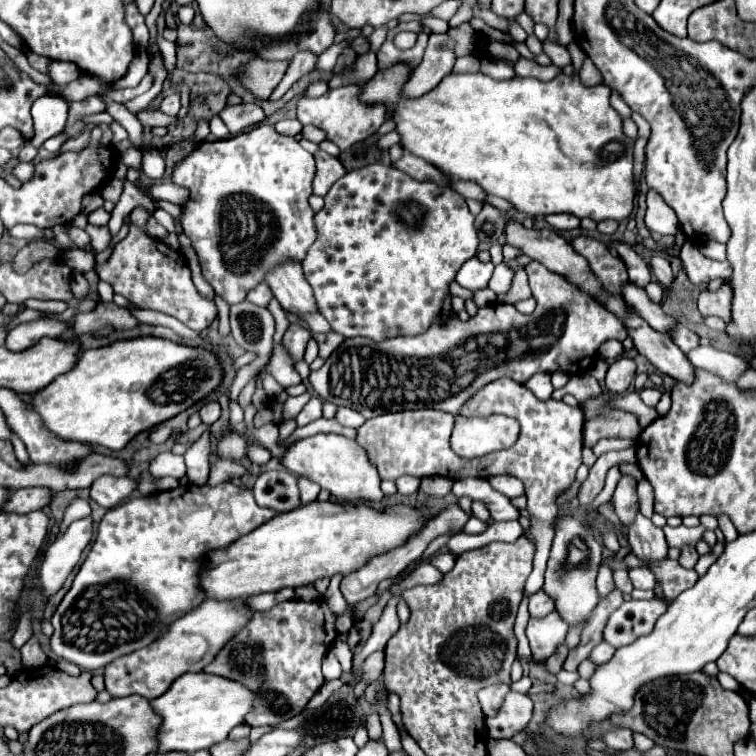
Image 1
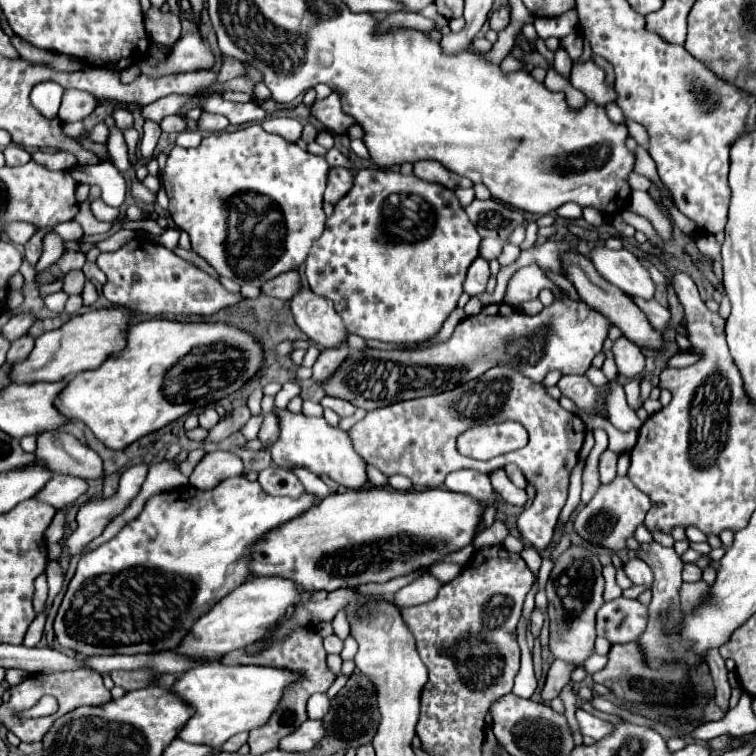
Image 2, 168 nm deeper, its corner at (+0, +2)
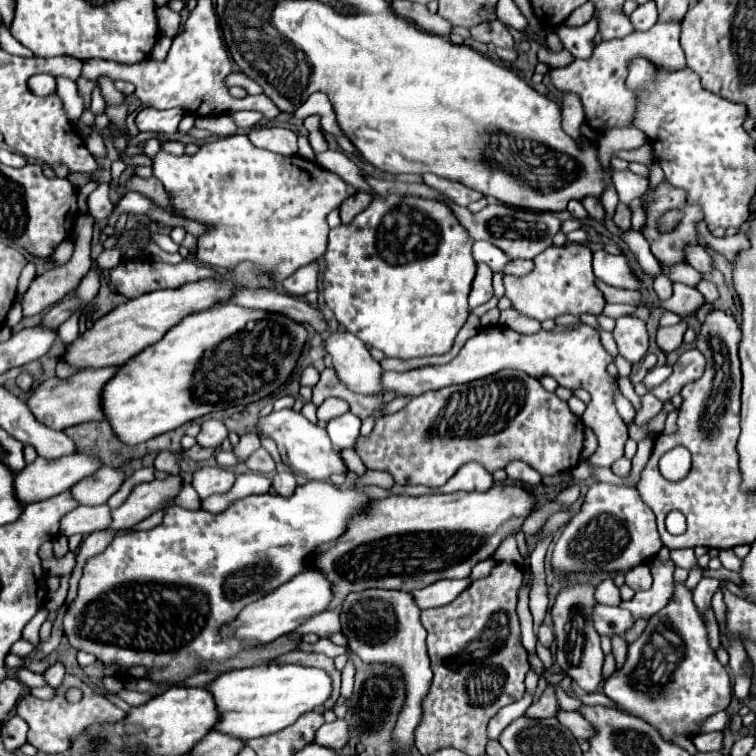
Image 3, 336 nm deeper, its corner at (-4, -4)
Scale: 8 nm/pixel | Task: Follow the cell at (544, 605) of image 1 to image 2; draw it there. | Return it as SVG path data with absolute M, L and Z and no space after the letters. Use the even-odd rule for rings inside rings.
M535 607L533 613L531 613L531 633L533 633L535 637L539 637L539 631L541 631L541 627L543 627L543 621L545 621L543 611L541 611L539 607Z

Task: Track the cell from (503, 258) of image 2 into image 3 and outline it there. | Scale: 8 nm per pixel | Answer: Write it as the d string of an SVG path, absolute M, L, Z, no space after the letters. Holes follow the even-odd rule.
M511 259L503 269L503 273L509 273L509 275L527 275L531 271L533 271L533 261L529 259Z

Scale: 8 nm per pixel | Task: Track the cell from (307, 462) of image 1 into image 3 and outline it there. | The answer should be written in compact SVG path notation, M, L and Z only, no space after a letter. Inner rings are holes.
M293 409L273 411L267 417L261 417L255 425L255 431L265 435L265 437L271 437L277 443L281 461L299 477L325 481L333 473L345 473L347 471L345 463L341 461L337 449L333 447L329 435L327 435L327 431L317 427L315 423L311 423L307 417L303 417L301 413L297 413Z

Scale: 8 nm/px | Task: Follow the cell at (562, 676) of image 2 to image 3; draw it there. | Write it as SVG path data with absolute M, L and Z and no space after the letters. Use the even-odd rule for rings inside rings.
M547 685L541 699L525 711L525 717L529 717L529 719L545 719L545 717L553 717L557 709L559 709L559 703L557 703L553 685Z

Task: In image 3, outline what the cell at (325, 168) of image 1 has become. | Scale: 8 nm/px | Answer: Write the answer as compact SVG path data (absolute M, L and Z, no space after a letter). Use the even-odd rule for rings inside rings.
M359 191L359 195L353 195L351 199L343 201L343 205L339 207L339 211L341 211L341 221L343 221L343 223L351 223L351 219L353 219L355 215L359 215L369 203L371 203L371 195L369 195L369 193L363 193L363 191Z

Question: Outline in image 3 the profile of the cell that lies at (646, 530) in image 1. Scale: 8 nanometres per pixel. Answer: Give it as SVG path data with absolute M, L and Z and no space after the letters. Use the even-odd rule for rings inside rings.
M675 583L675 599L671 599L671 603L663 611L659 611L659 615L653 615L649 619L643 635L629 645L623 667L609 679L605 679L603 691L619 709L651 723L665 741L671 741L675 735L697 735L707 717L727 709L733 695L731 677L727 673L727 667L717 661L715 651L709 647L707 627L691 599L691 591L687 591L685 585Z

